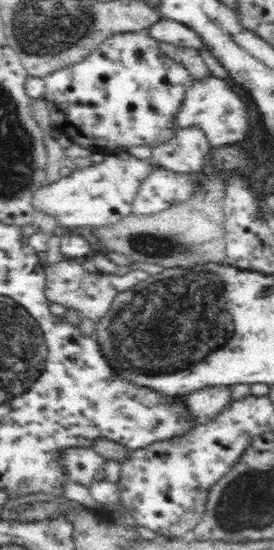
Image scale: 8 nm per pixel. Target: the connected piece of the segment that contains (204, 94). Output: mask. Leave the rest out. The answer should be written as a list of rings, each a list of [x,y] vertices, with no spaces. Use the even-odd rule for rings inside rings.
[[[209,74],[205,78],[195,79],[185,92],[182,108],[173,117],[175,117],[175,122],[173,122],[175,130],[188,126],[199,127],[203,130],[211,151],[223,145],[232,145],[245,140],[253,128],[253,122],[243,98],[233,90],[231,83],[223,75]]]

